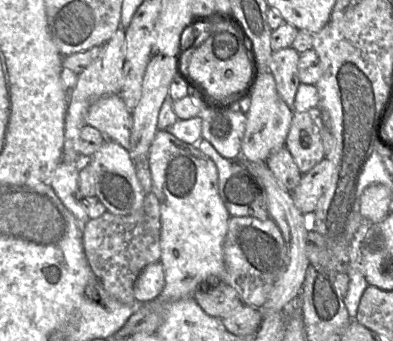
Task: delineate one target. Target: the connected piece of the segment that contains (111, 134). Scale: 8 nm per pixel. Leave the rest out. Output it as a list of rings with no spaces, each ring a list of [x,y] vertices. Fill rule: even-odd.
[[[118,94],[100,97],[93,102],[86,114],[86,124],[96,128],[106,140],[124,149],[130,149],[132,112]]]

